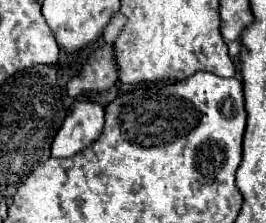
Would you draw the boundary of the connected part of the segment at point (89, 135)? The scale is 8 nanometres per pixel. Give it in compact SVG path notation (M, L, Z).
M76 101L64 125L52 141L52 157L72 157L100 137L104 129L104 107L92 101Z

